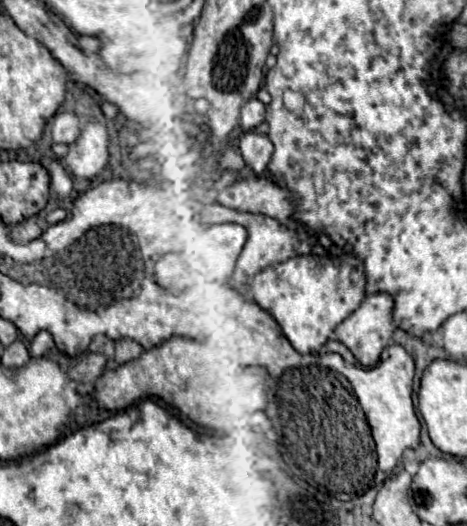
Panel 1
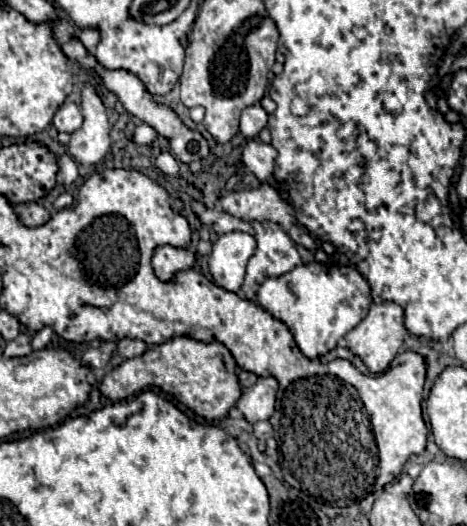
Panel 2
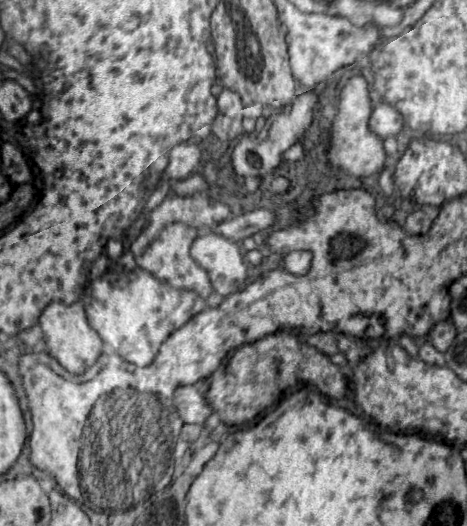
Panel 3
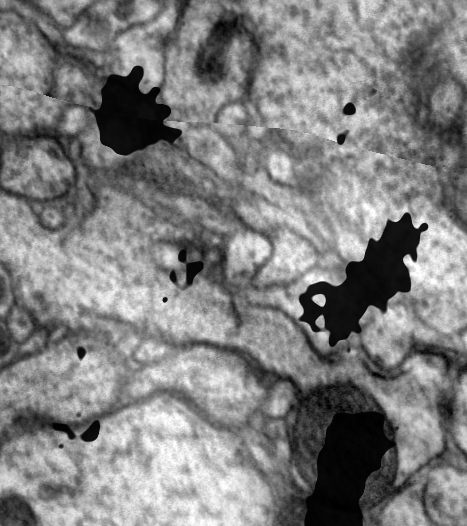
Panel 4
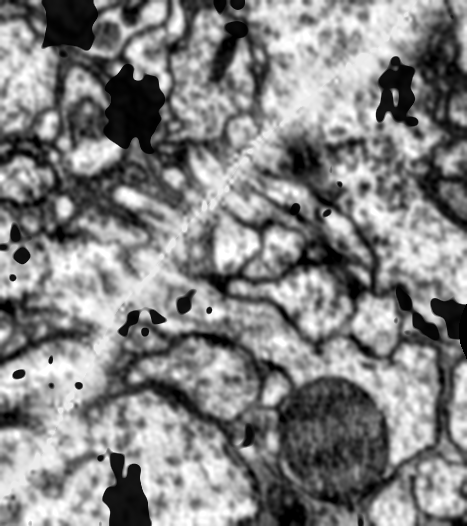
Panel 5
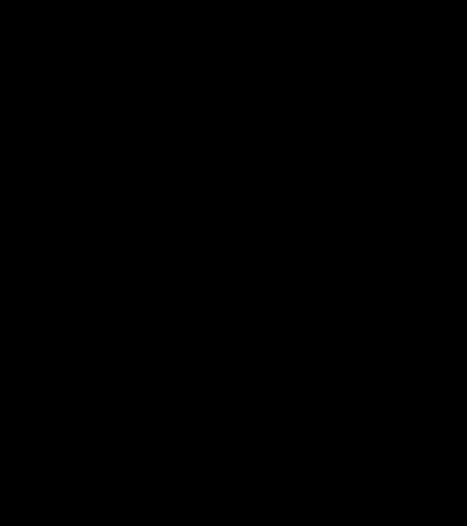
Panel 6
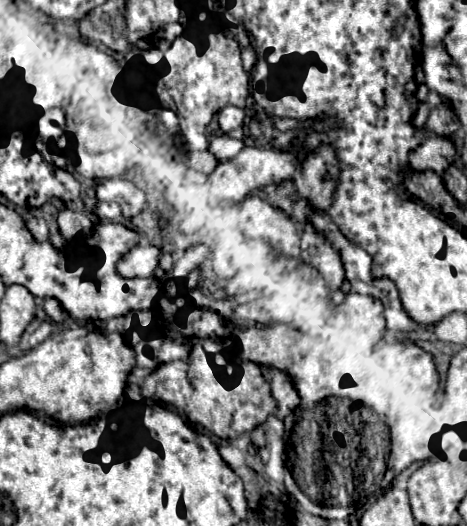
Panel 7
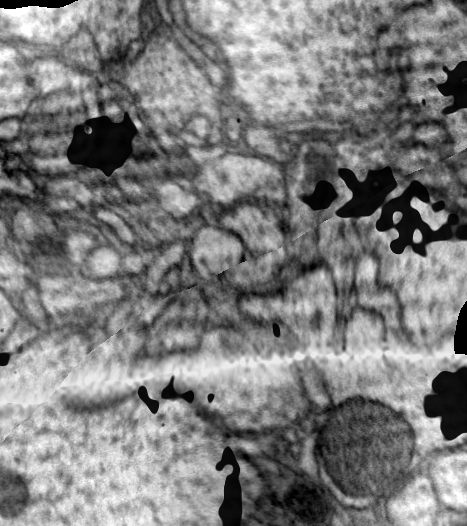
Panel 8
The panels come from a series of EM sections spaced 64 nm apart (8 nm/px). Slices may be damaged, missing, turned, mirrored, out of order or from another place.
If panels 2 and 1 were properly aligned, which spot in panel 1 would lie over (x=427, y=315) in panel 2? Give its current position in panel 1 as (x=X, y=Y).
(x=418, y=305)

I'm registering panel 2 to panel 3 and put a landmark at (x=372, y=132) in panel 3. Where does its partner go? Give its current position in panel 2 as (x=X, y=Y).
(x=76, y=126)

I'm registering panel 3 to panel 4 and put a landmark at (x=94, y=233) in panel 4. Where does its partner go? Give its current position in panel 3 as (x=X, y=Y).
(x=375, y=240)

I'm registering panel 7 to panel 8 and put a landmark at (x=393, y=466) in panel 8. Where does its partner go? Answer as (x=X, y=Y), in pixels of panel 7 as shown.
(x=366, y=477)

